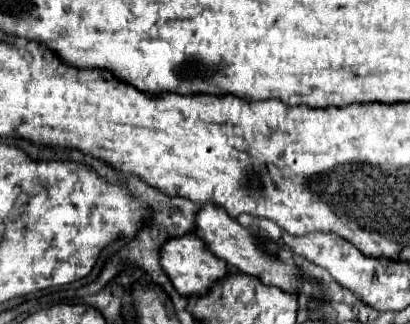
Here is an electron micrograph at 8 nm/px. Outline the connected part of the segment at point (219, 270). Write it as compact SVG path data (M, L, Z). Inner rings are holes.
M185 234L181 238L165 242L161 248L161 266L169 276L169 280L173 282L175 290L183 296L205 296L215 286L215 282L219 282L229 274L227 262L217 258L195 234Z

